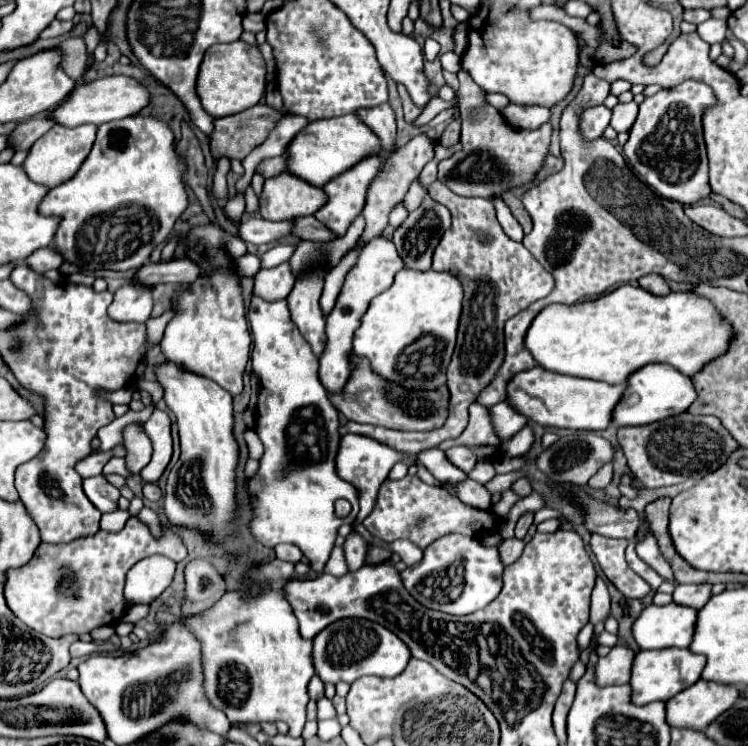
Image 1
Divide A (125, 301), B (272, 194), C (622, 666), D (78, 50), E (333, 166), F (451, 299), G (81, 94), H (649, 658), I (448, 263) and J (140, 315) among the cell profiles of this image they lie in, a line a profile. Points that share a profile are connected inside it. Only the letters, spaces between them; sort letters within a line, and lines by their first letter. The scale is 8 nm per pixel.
A J
B
C
D
E
F
G
H
I

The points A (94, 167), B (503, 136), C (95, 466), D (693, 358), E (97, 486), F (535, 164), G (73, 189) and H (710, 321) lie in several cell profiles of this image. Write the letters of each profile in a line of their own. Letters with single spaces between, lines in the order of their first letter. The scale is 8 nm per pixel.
A G
B F
C
D H
E

